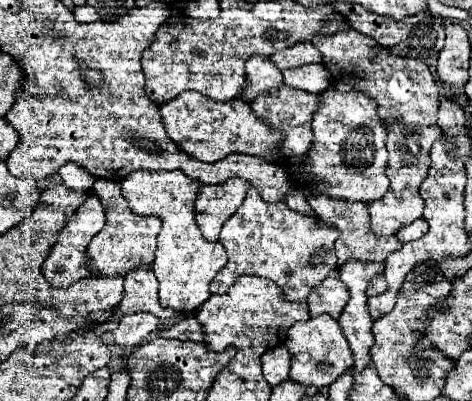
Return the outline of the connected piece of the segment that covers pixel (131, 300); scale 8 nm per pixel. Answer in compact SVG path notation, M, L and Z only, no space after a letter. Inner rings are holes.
M136 270L136 274L128 274L124 281L124 298L110 312L110 320L120 320L122 316L150 312L158 318L176 316L174 310L160 306L158 302L158 280L152 270Z

